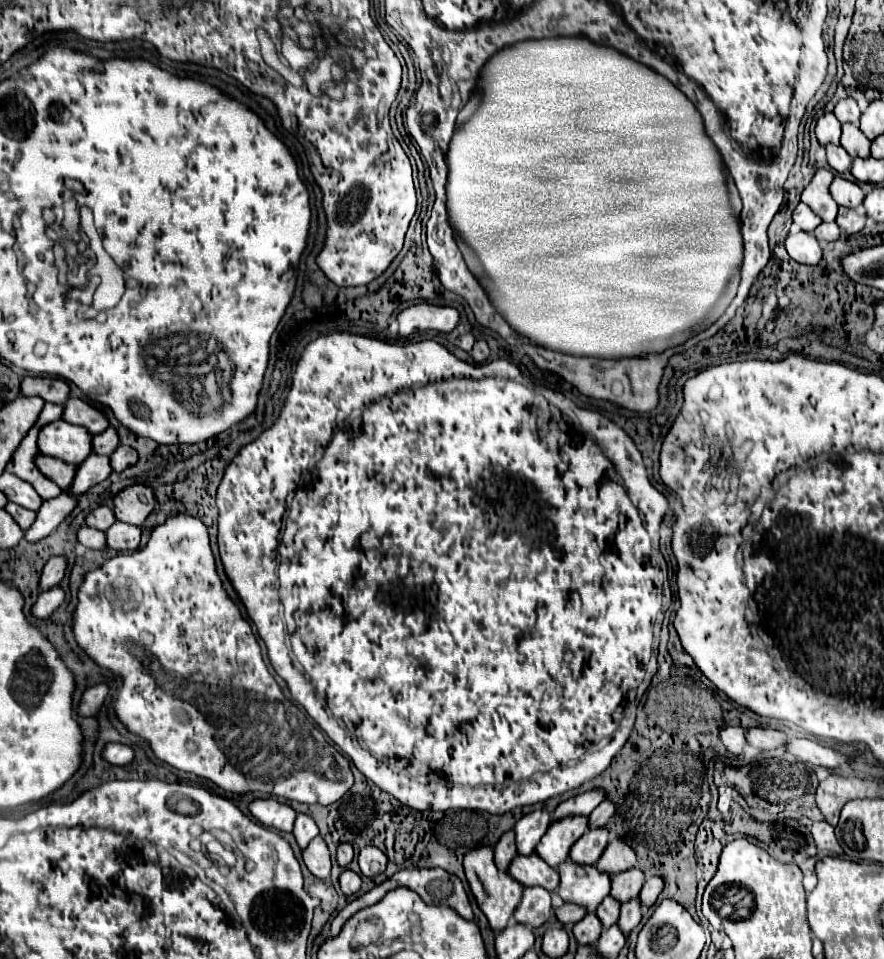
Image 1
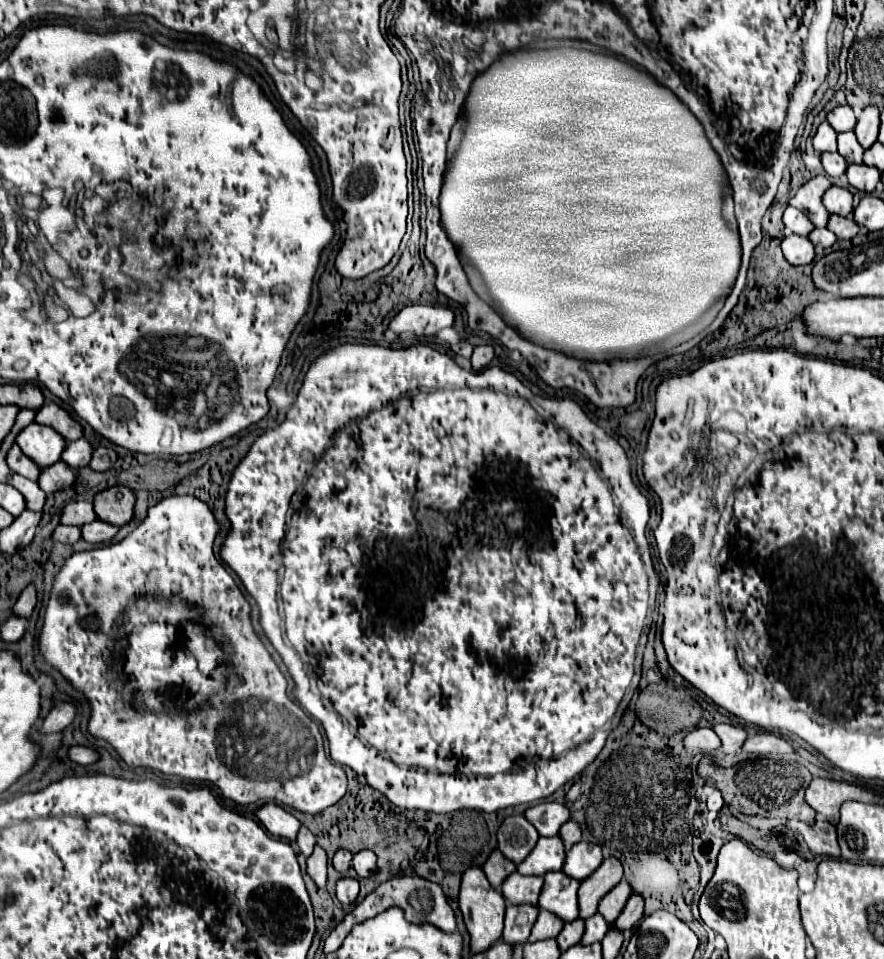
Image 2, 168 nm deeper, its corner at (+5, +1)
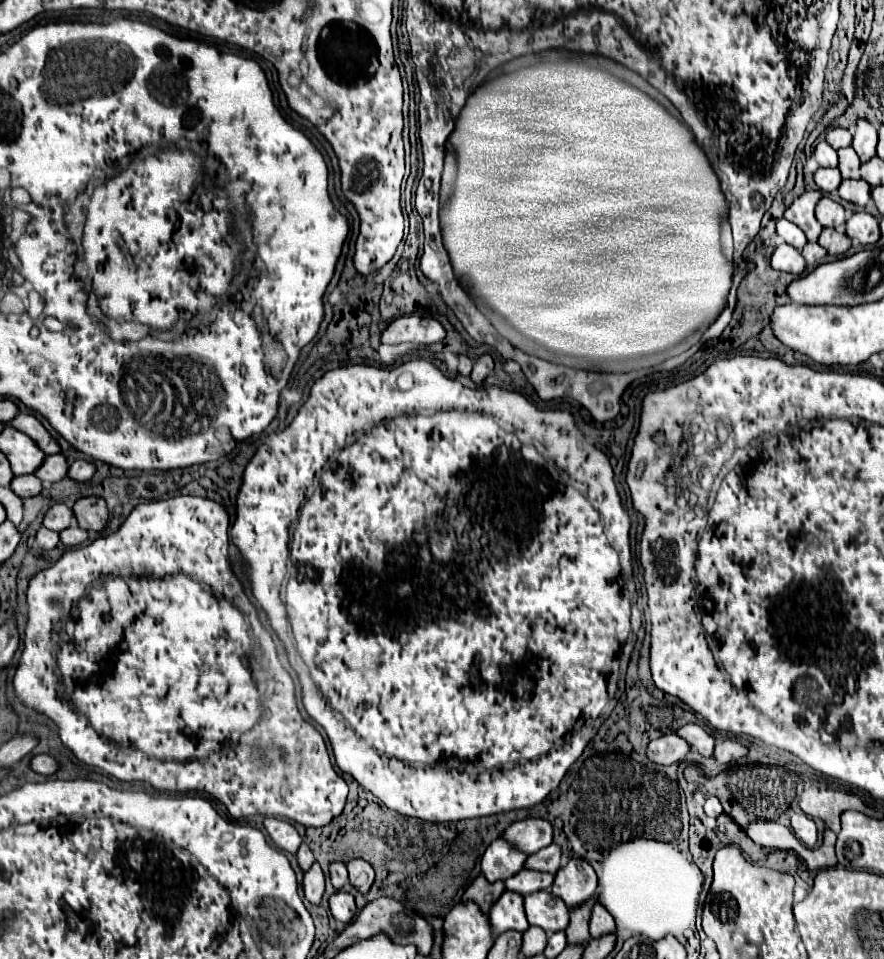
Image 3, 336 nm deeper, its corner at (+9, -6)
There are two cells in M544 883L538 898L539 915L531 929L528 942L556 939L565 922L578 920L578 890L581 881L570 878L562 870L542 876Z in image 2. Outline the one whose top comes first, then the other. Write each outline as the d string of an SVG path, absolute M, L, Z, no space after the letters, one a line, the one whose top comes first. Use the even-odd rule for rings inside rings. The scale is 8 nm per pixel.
M562 870L552 871L542 876L544 883L538 898L538 907L553 912L565 922L578 920L578 890L581 881L570 878Z
M540 909L535 925L531 929L528 942L534 943L550 938L556 939L564 924L565 921L558 918L553 912Z

